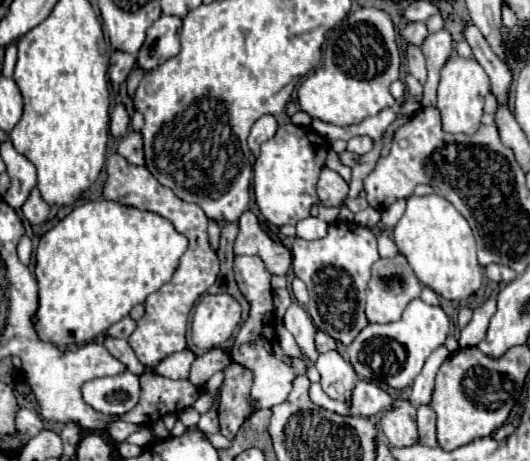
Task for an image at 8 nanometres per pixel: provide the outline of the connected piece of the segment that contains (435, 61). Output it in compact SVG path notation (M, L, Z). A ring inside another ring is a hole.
M441 29L437 33L431 33L423 45L421 51L425 55L427 61L427 83L425 83L425 91L423 91L421 104L423 107L435 105L435 93L437 93L437 83L439 83L439 71L443 67L443 63L449 59L453 47L451 47L451 35Z

